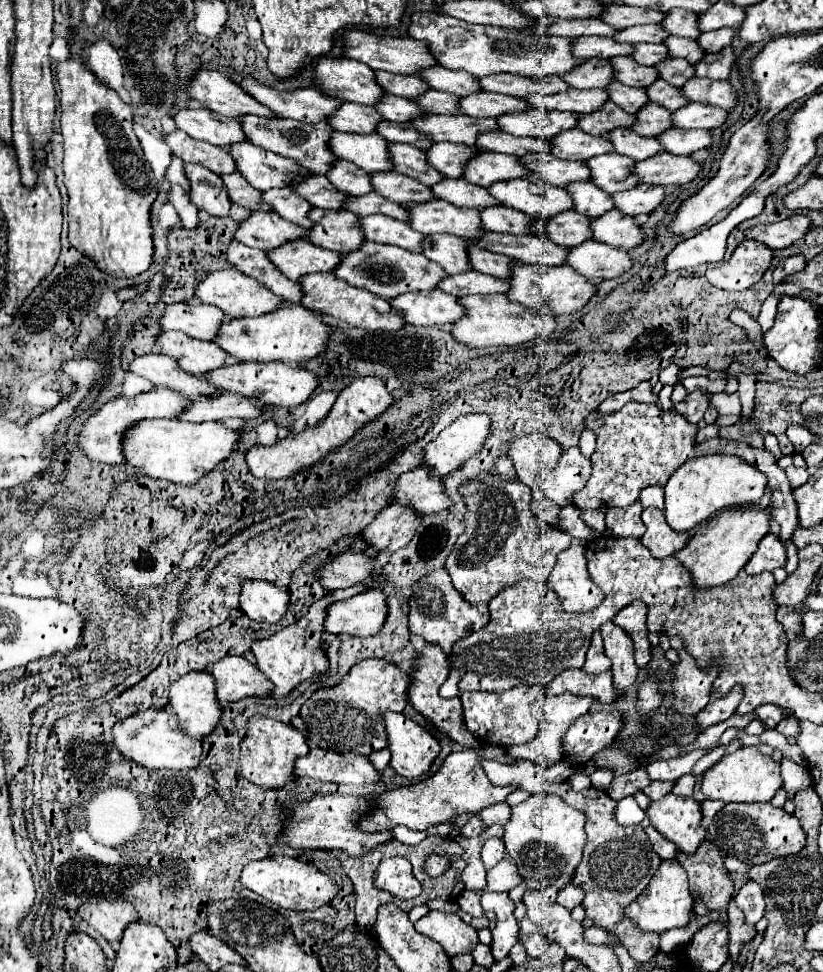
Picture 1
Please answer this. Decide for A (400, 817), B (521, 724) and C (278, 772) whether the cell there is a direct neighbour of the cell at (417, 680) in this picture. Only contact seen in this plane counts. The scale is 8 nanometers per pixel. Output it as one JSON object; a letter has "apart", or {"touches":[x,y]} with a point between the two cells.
{"A":{"touches":[465,748]},"B":{"touches":[464,722]},"C":"apart"}

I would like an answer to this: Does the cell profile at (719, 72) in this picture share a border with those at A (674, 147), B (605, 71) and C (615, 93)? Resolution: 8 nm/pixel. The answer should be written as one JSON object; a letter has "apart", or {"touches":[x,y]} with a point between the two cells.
{"A":"apart","B":"apart","C":"apart"}

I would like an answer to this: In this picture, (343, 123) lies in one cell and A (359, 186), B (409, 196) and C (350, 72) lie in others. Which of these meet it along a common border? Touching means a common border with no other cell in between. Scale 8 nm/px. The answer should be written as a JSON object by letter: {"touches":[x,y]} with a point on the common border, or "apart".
{"A":"apart","B":"apart","C":{"touches":[357,102]}}

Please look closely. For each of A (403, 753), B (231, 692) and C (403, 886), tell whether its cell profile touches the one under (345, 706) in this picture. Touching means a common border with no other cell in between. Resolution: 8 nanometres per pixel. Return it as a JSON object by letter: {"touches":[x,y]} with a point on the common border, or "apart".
{"A":{"touches":[384,724]},"B":"apart","C":"apart"}

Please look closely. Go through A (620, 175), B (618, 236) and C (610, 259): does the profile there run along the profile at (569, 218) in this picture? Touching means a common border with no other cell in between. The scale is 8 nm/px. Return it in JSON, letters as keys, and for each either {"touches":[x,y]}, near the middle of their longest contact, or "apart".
{"A":"apart","B":{"touches":[589,229]},"C":{"touches":[579,244]}}

